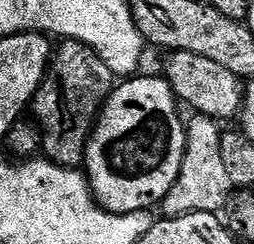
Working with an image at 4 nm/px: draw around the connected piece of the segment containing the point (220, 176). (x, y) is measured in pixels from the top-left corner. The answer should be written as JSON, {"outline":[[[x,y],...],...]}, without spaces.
{"outline":[[[194,114],[192,118],[193,120],[190,118],[187,123],[189,137],[179,177],[175,185],[171,185],[163,204],[164,214],[169,217],[224,212],[235,190],[231,177],[227,177],[227,168],[223,161],[222,124],[206,115]]]}

